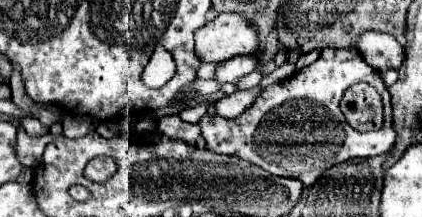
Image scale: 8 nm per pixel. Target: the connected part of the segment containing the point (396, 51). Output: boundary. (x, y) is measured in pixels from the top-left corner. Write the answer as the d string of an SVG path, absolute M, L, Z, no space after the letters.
M365 31L357 37L355 47L365 57L365 61L369 65L373 65L373 69L377 69L377 71L399 69L403 57L405 57L403 47L389 33Z

